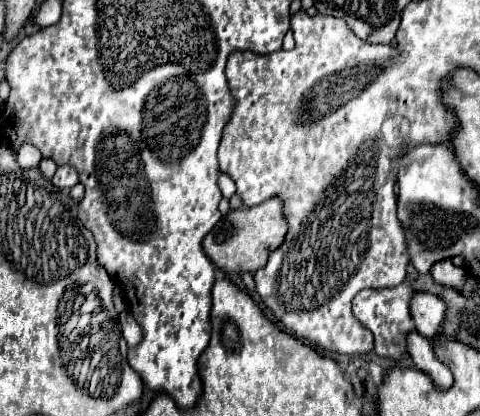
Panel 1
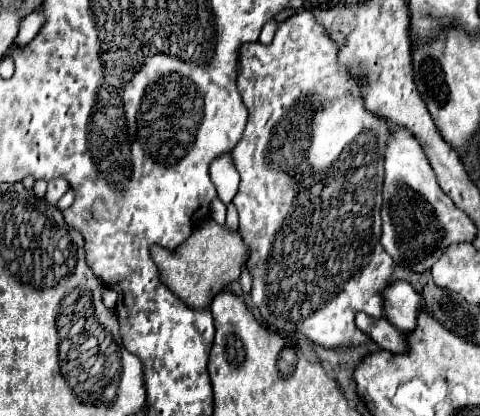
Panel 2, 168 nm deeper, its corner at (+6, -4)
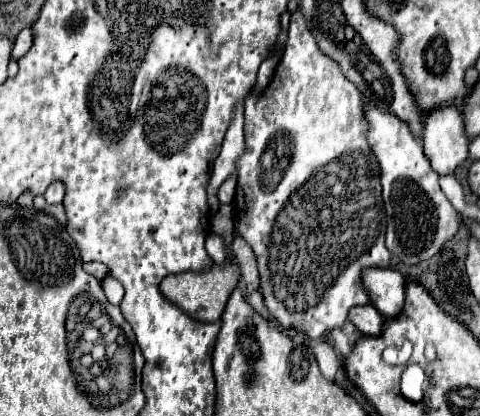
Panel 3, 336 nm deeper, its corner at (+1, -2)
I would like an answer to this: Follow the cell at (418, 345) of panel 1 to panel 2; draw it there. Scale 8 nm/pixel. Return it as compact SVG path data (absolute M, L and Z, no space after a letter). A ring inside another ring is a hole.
M371 319L367 335L381 347L391 353L409 353L407 337L387 319Z

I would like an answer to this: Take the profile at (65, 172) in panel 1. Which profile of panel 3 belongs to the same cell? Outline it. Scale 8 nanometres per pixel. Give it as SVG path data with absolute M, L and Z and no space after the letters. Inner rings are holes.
M52 183L52 185L46 189L44 199L46 199L48 203L62 203L62 199L64 199L64 185L62 185L62 183Z

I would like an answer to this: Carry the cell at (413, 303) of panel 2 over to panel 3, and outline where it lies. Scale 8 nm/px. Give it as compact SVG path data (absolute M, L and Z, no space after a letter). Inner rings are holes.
M362 269L362 283L376 309L384 317L396 317L402 311L406 279L396 269Z

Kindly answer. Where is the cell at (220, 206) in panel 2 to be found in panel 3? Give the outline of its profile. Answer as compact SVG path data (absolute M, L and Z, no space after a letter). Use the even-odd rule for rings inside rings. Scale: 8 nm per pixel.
M210 233L206 238L205 248L216 264L222 265L227 259L226 247L222 236Z

